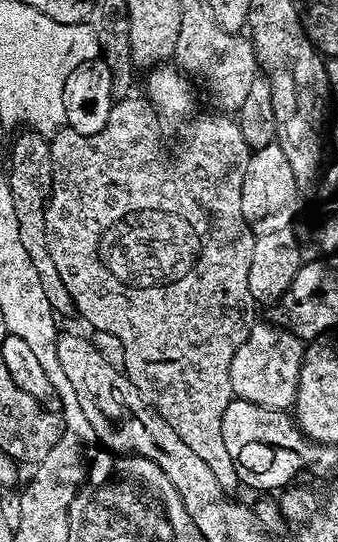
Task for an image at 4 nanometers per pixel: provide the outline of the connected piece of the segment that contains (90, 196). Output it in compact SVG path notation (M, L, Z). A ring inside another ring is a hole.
M137 95L125 97L122 101L114 101L111 111L108 114L107 125L102 131L97 131L94 135L82 135L69 127L62 127L53 134L52 140L49 142L51 149L52 161L52 179L51 191L49 196L45 198L44 220L46 224L46 245L50 252L52 262L56 265L56 271L59 272L59 278L63 281L63 286L67 288L68 295L72 297L72 303L76 313L79 313L88 324L94 329L99 329L102 333L111 333L112 336L118 337L118 345L122 348L122 361L120 360L121 368L124 370L130 382L140 391L140 395L160 414L164 419L164 423L168 423L168 427L172 427L172 431L176 431L176 435L180 435L180 439L184 439L184 443L188 443L188 447L192 447L192 451L196 451L196 455L200 455L200 459L204 459L204 463L208 463L208 467L212 470L212 476L215 477L216 483L220 483L220 487L228 495L233 494L234 488L239 488L240 482L236 475L236 463L232 463L232 455L228 455L228 447L224 447L224 431L222 430L222 420L224 419L224 411L230 406L231 401L235 400L234 392L232 391L232 379L230 378L230 364L232 363L232 355L236 355L236 347L240 347L240 343L244 343L248 321L242 318L242 312L249 305L252 305L252 298L248 287L249 264L252 258L253 243L256 238L255 231L252 228L251 222L244 219L242 208L240 207L240 191L242 190L242 171L248 167L248 159L252 152L250 145L244 139L244 135L240 135L240 127L237 120L230 115L218 115L220 117L206 117L203 121L198 121L182 139L169 149L162 142L162 121L159 110L155 109L150 104L149 100L140 98Z

